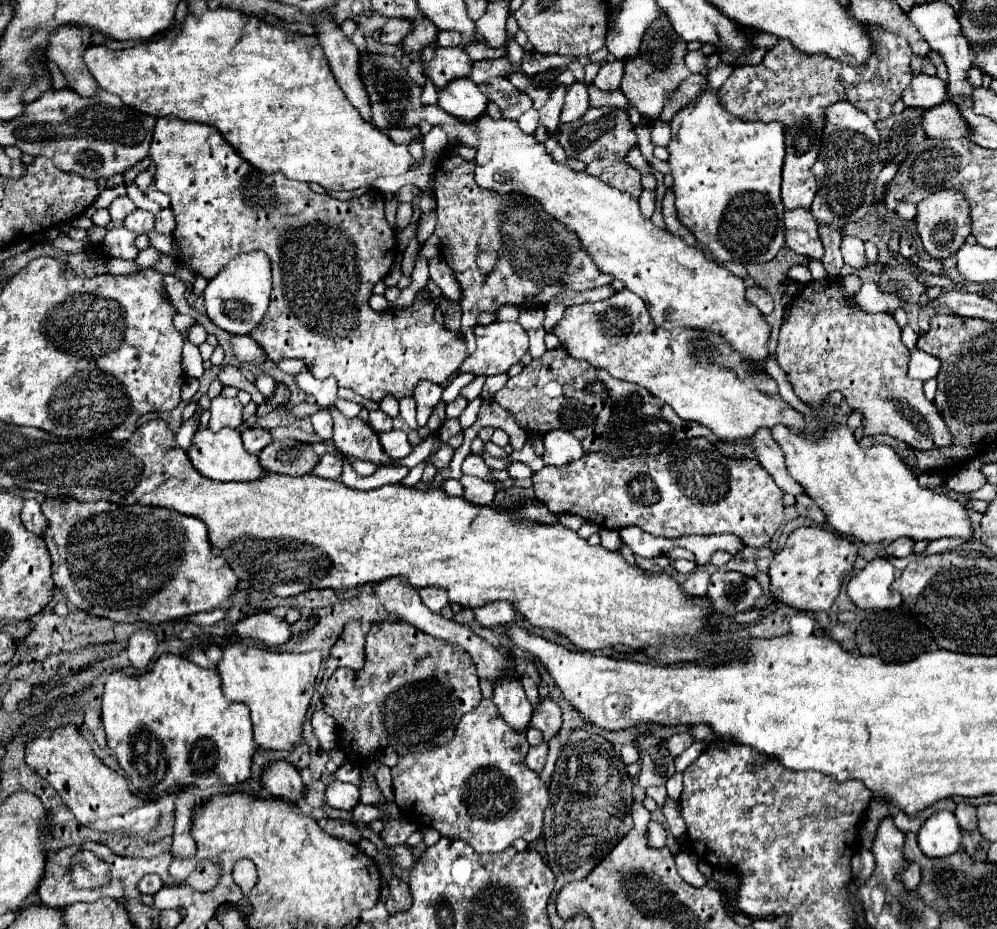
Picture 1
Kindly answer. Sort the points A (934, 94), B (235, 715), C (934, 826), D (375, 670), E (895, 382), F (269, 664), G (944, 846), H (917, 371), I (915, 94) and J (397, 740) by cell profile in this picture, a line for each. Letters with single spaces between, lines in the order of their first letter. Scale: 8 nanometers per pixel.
A I
B
C G
D J
E
F
H

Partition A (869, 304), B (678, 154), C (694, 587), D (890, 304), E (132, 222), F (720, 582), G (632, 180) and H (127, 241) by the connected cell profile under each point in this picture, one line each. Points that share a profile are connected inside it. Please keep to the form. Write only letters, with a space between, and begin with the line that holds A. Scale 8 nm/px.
A D
B
C
E
F
G
H

